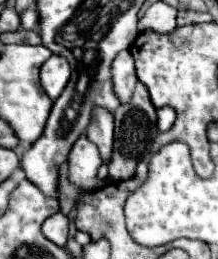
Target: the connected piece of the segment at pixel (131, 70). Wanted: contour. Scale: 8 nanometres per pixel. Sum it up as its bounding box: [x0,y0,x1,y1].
[113,50,137,104]

